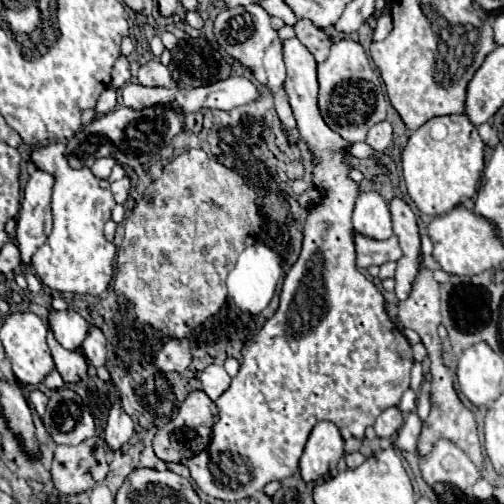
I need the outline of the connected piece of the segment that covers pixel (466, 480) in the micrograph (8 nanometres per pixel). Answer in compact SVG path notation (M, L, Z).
M436 442L432 454L420 460L424 480L432 486L436 482L448 482L458 486L464 494L470 494L472 486L480 480L480 472L452 442Z

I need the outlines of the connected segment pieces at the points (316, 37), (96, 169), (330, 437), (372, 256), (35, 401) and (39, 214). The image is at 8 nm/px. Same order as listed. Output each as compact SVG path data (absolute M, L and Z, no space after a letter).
M302 20L296 22L294 30L296 38L308 48L308 52L314 56L316 62L324 62L328 58L332 42L324 30L318 30L316 26L312 26L312 22L302 22Z
M106 156L106 158L98 158L92 166L92 172L96 178L108 178L110 172L112 172L112 166L116 164L116 160L112 156Z
M322 420L312 428L308 436L304 454L300 458L300 474L306 482L316 480L332 472L342 456L344 456L344 438L338 426L334 422Z
M354 232L354 246L356 246L356 266L368 268L372 264L382 266L388 260L398 260L402 256L400 244L396 236L386 240L374 240L360 232Z
M34 390L34 392L30 392L28 400L32 402L32 406L34 406L36 414L42 418L42 416L44 416L44 412L46 412L46 404L48 404L46 394L44 394L44 392L40 392L40 390Z
M36 170L24 188L24 200L16 218L16 234L22 260L26 262L52 232L52 184L54 178L50 178L50 174Z

